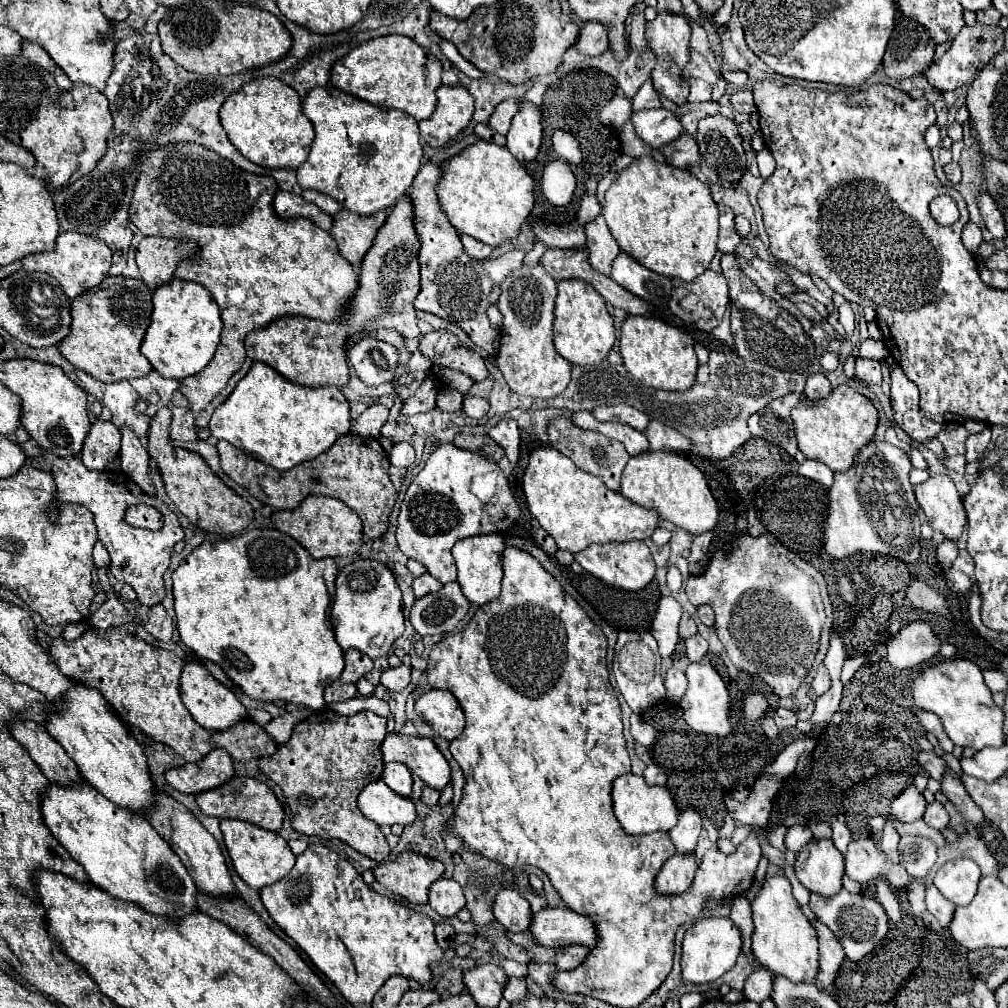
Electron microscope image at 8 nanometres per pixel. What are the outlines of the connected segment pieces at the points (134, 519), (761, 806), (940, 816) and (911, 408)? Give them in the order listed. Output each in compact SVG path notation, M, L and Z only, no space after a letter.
M131 505L127 507L125 511L125 521L133 527L145 527L145 529L159 529L163 525L163 515L155 509L155 507L149 507L149 505Z
M777 775L759 777L755 781L755 785L751 787L749 797L745 801L737 801L731 795L727 797L727 801L725 801L727 813L743 825L767 827L769 813L773 807L773 797L779 793L779 789L783 785L785 785L783 777L777 777Z
M933 801L933 803L927 805L927 811L925 811L923 819L925 819L931 827L935 827L935 829L939 829L939 831L949 825L949 813L945 811L945 807L943 807L939 801Z
M897 363L889 365L889 369L891 369L893 419L909 437L913 437L919 443L925 443L927 439L937 435L941 425L925 417L925 413L919 409L919 389L913 381L905 377L903 369Z

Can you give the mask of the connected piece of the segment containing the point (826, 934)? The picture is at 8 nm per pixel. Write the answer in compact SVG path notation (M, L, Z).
M815 921L815 929L819 935L819 977L817 981L823 985L827 993L833 993L839 967L845 959L845 951L841 949L841 943L835 939L829 927Z

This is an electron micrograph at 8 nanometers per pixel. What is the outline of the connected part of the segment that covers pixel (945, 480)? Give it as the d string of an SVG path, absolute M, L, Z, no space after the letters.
M935 475L923 485L917 485L915 495L933 531L941 531L949 541L957 541L963 535L967 515L955 485L947 475Z

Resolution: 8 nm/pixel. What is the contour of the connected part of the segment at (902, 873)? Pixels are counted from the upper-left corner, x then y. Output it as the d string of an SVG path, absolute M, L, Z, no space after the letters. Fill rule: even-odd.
M869 837L851 841L845 861L845 875L859 883L877 877L885 877L893 887L907 887L909 883L907 871L901 865L889 861L881 851L877 851Z

